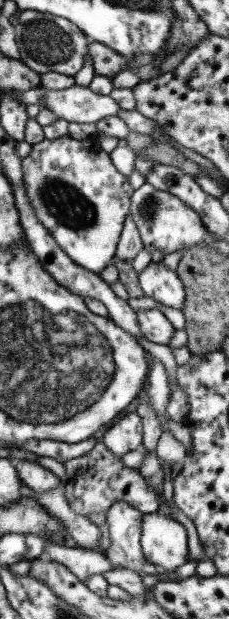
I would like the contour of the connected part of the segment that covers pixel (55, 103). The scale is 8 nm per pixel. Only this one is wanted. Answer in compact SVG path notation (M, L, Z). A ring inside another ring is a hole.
M78 85L64 90L48 89L41 102L59 118L80 124L96 123L106 116L117 116L122 110L110 95L101 95L89 87Z

